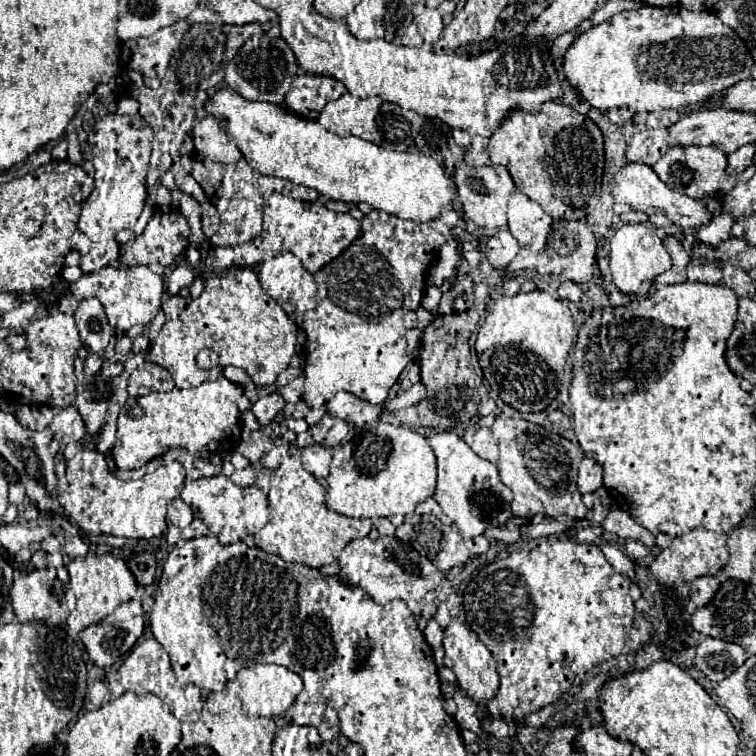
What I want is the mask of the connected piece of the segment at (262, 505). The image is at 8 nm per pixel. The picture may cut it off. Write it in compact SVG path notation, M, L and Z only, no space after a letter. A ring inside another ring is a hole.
M222 473L212 475L212 477L198 477L192 481L184 481L180 499L186 505L200 511L202 521L208 525L210 533L224 545L234 543L234 541L244 541L246 535L254 535L256 531L260 531L272 517L270 501L260 487L256 485L240 487Z

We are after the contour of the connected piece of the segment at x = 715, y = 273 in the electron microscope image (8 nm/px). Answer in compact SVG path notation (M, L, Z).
M694 263L692 269L686 269L688 279L698 279L698 281L708 281L708 283L722 283L722 271L716 265L700 265Z

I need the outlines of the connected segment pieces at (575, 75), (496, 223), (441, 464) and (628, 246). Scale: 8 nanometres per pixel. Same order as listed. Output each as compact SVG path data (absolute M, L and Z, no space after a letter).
M640 7L640 9L630 9L630 11L622 11L616 13L614 17L610 17L608 21L592 27L590 31L582 31L576 41L570 45L570 49L566 51L566 61L564 61L564 71L566 77L572 81L572 85L578 87L578 91L582 93L582 97L596 109L600 111L608 111L608 109L632 109L632 111L662 111L662 109L682 109L690 103L700 103L710 99L712 95L726 91L730 85L742 81L742 79L750 79L750 71L754 67L754 59L746 47L746 43L736 35L734 29L726 27L714 11L688 11L684 7Z
M462 161L454 169L446 169L448 177L456 187L456 195L462 201L464 215L482 229L500 229L506 225L506 203L510 193L514 193L514 181L502 165L476 165L472 161Z
M438 431L428 439L428 443L438 461L438 485L436 485L434 501L464 539L472 539L492 527L504 525L506 521L514 519L514 513L506 513L510 503L510 491L508 487L502 485L494 463L478 457L464 443L464 439L452 431Z
M626 223L616 229L616 233L610 241L608 263L610 263L612 281L624 295L646 293L650 289L650 285L656 281L656 277L672 267L670 253L662 243L662 233L658 233L652 225L642 225L642 223L638 223L638 225Z

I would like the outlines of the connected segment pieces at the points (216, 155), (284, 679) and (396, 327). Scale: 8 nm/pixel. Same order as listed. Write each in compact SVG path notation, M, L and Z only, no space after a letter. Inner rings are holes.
M210 113L202 121L196 123L194 145L196 145L196 151L200 151L202 155L206 155L218 163L234 163L242 157L236 143L222 129L220 119L216 119Z
M256 663L250 667L242 667L236 675L240 683L240 701L246 715L262 715L262 717L282 717L296 695L302 691L302 679L286 667L274 663Z
M446 207L442 217L428 223L412 223L394 215L390 217L382 211L372 211L364 217L362 231L356 241L314 275L318 283L318 307L306 311L302 317L310 345L310 355L304 365L304 401L310 407L322 407L324 401L336 391L354 393L370 403L382 403L386 399L388 389L410 363L402 319L406 311L416 311L420 307L426 255L438 251L452 237L452 229L456 225L458 213L452 207Z

